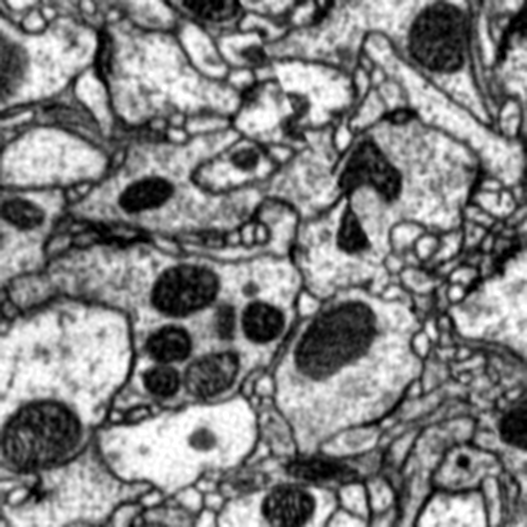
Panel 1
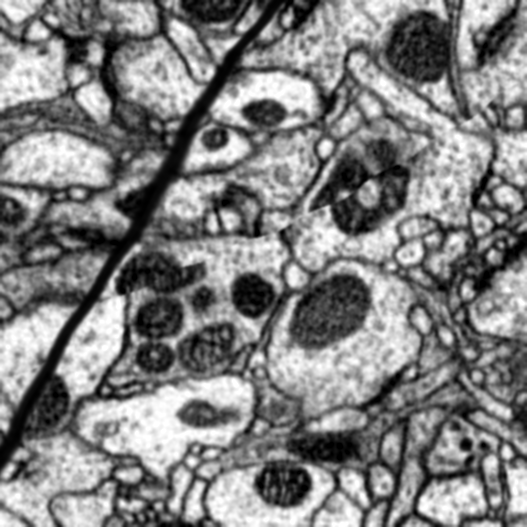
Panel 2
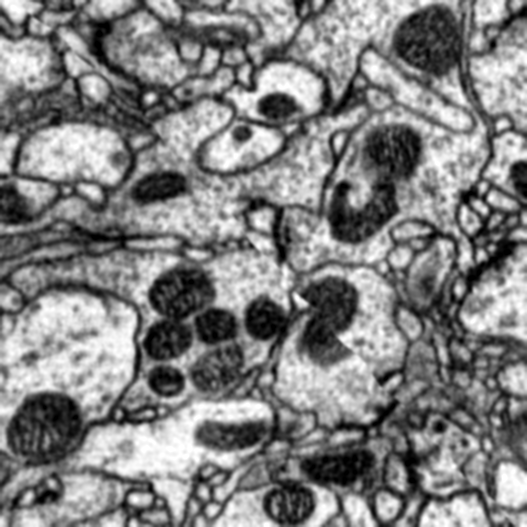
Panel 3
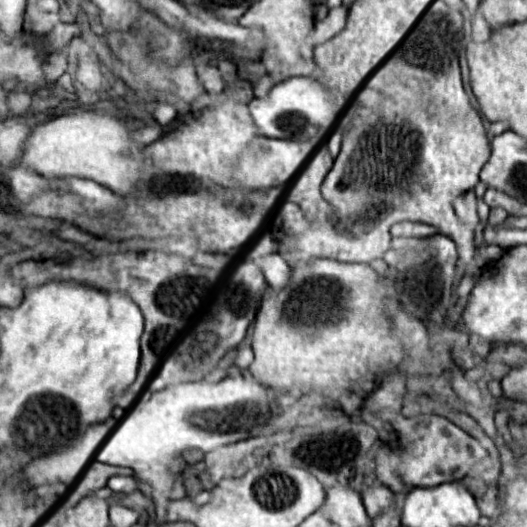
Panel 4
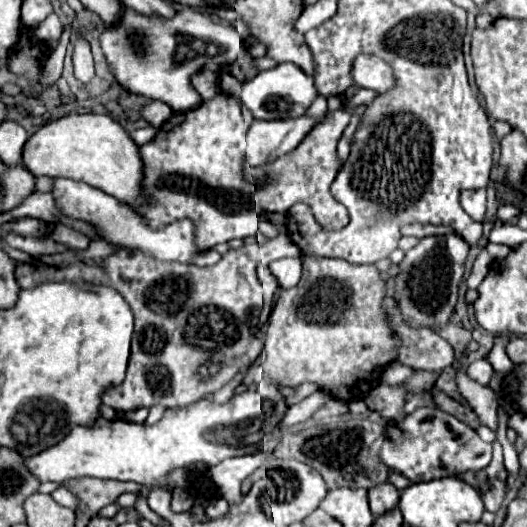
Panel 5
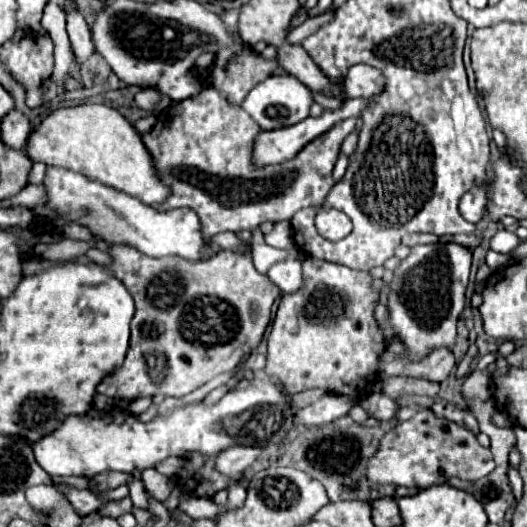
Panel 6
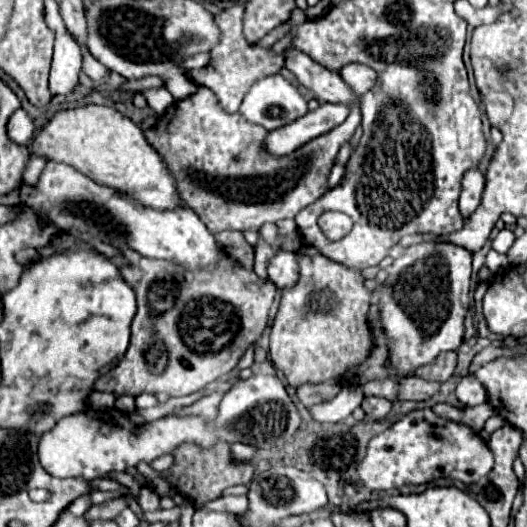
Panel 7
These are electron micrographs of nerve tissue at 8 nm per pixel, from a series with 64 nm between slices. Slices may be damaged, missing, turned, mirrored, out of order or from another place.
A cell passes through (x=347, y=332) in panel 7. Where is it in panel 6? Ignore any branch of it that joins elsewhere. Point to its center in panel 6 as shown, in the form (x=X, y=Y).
(x=325, y=337)

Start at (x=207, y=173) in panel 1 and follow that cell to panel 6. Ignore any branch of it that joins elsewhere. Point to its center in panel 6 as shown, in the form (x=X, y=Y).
(x=272, y=147)

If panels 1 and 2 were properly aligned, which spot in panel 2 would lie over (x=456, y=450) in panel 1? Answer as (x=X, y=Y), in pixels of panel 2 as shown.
(x=456, y=430)

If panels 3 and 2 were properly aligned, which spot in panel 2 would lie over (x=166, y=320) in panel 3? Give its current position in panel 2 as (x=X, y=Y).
(x=154, y=297)

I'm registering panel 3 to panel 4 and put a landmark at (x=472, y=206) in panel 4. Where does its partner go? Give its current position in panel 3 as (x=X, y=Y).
(x=474, y=207)

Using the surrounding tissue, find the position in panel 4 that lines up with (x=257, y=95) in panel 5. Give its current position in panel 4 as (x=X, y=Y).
(x=267, y=112)

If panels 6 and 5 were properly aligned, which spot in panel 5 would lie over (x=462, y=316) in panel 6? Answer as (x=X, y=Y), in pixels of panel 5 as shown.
(x=461, y=307)

